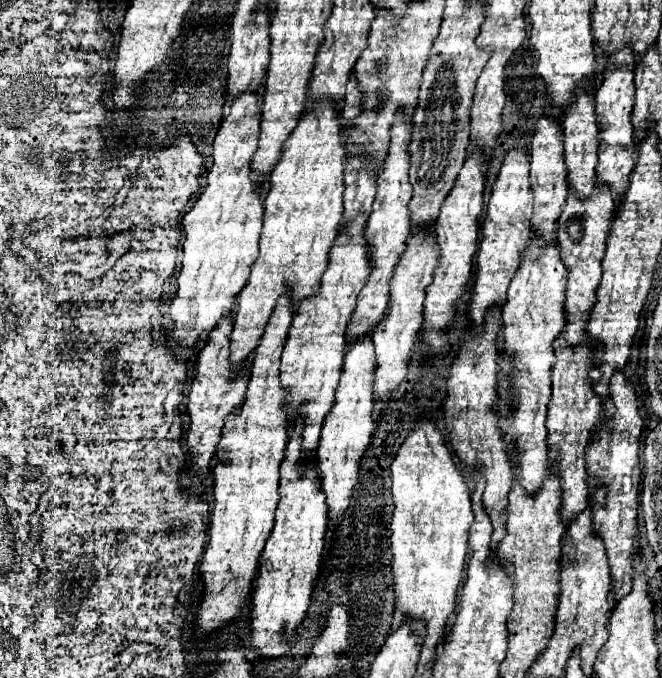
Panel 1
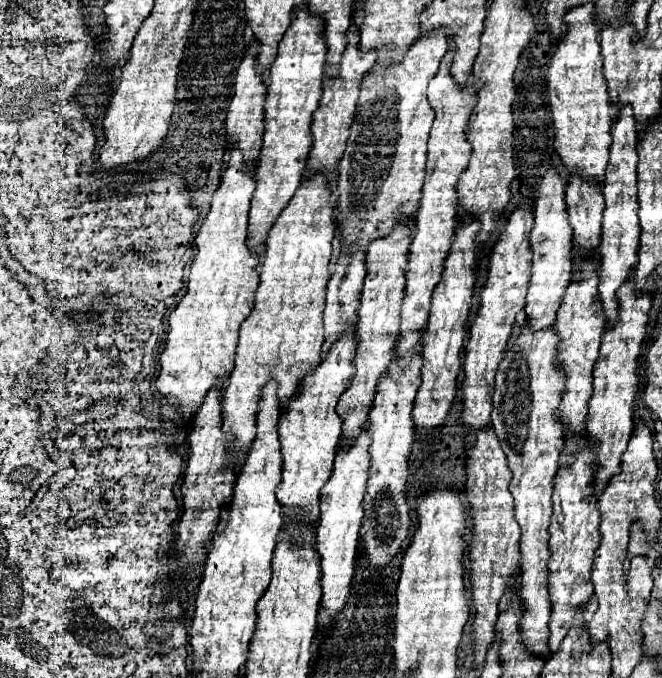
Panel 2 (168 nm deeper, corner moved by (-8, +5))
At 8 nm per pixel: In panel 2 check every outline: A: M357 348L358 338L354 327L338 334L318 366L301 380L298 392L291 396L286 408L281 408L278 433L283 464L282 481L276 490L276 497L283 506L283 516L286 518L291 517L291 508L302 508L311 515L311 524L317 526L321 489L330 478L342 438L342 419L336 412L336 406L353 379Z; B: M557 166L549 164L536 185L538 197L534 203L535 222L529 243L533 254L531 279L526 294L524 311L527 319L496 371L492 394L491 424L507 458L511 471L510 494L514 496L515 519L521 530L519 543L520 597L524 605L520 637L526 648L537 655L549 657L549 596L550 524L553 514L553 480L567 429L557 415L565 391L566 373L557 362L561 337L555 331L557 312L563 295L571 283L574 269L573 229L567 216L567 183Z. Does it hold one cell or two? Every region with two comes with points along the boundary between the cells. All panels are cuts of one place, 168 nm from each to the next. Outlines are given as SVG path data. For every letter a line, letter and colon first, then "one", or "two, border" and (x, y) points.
A: one
B: two, border (528, 318), (530, 325), (535, 329), (553, 325)

